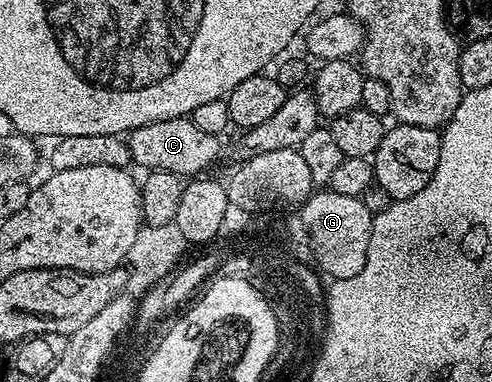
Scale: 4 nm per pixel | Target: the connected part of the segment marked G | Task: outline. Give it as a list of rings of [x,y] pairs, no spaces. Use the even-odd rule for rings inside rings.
[[[319,189],[312,192],[310,198],[301,205],[299,213],[305,235],[315,241],[315,249],[323,267],[337,277],[349,277],[357,273],[363,263],[367,231],[373,225],[373,216],[365,208],[362,198]]]

